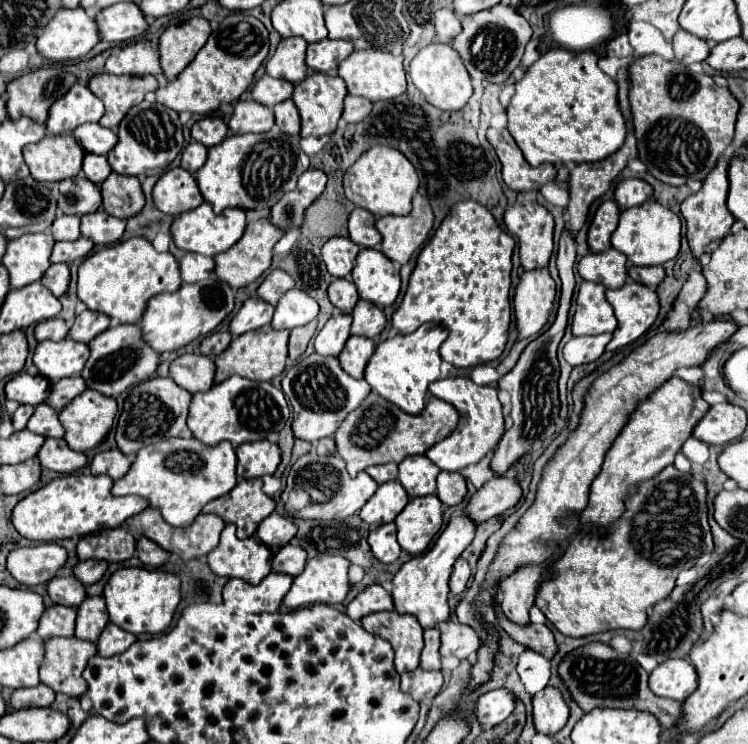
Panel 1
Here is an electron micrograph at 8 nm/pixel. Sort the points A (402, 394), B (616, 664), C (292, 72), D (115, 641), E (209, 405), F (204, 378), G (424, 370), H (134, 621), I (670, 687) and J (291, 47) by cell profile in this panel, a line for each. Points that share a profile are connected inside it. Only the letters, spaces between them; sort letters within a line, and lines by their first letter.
A G
B
C J
D
E
F
H
I

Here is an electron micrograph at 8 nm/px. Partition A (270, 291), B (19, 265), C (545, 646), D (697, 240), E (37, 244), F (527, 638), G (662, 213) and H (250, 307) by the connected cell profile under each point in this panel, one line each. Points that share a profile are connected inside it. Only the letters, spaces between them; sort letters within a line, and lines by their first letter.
A
B E
C F
D
G
H

